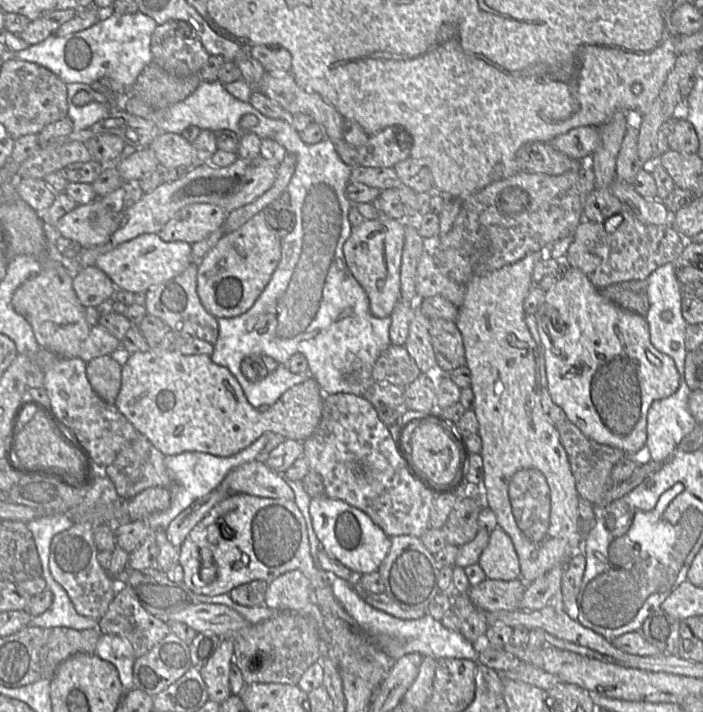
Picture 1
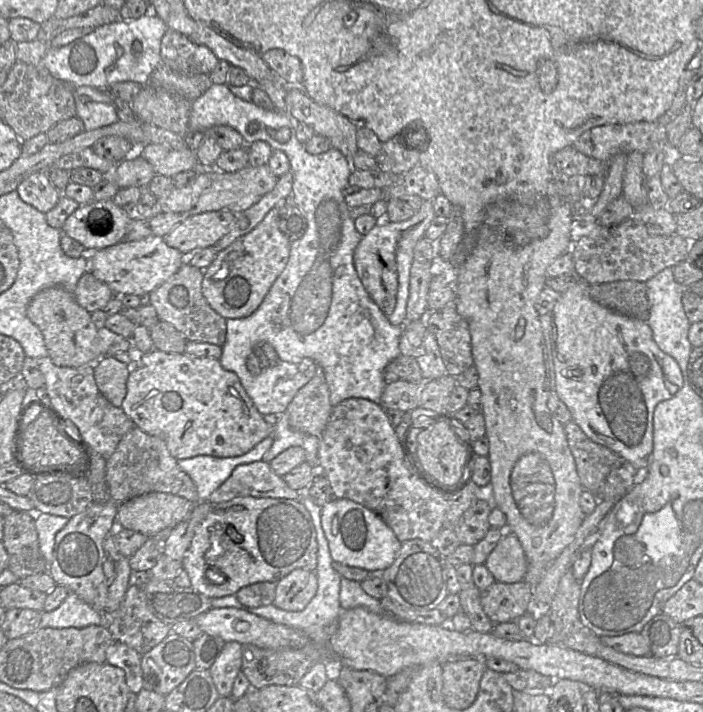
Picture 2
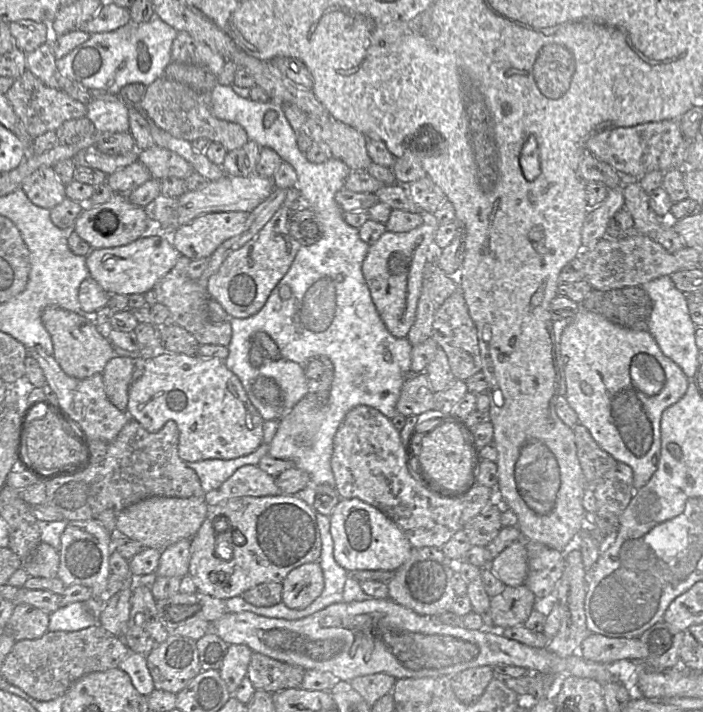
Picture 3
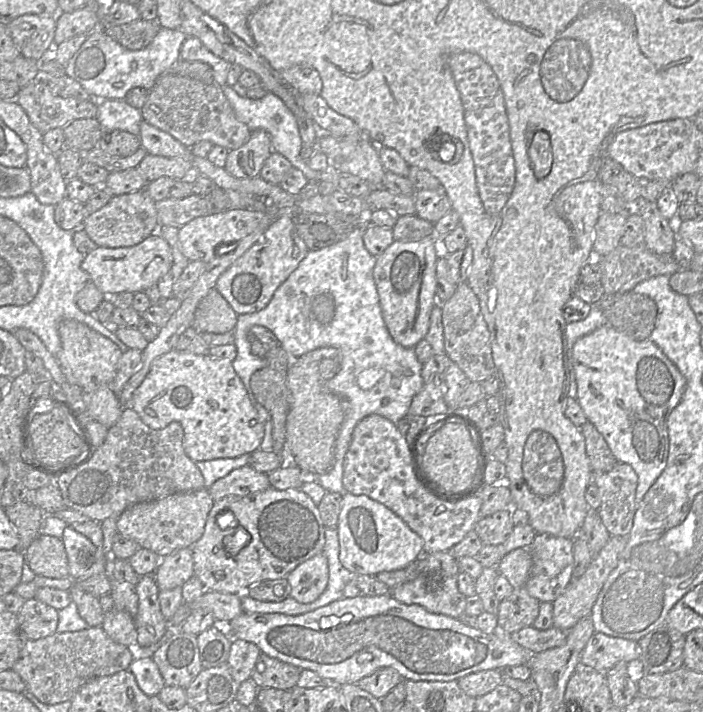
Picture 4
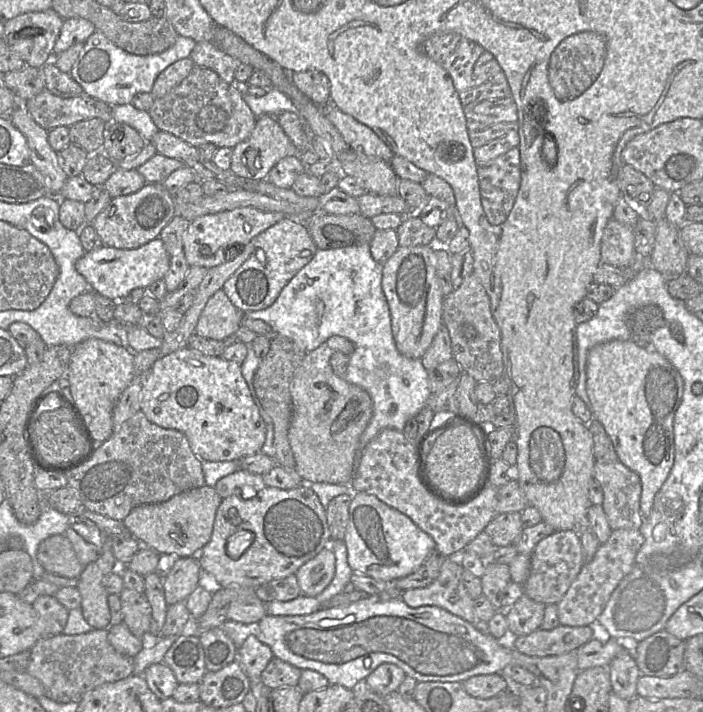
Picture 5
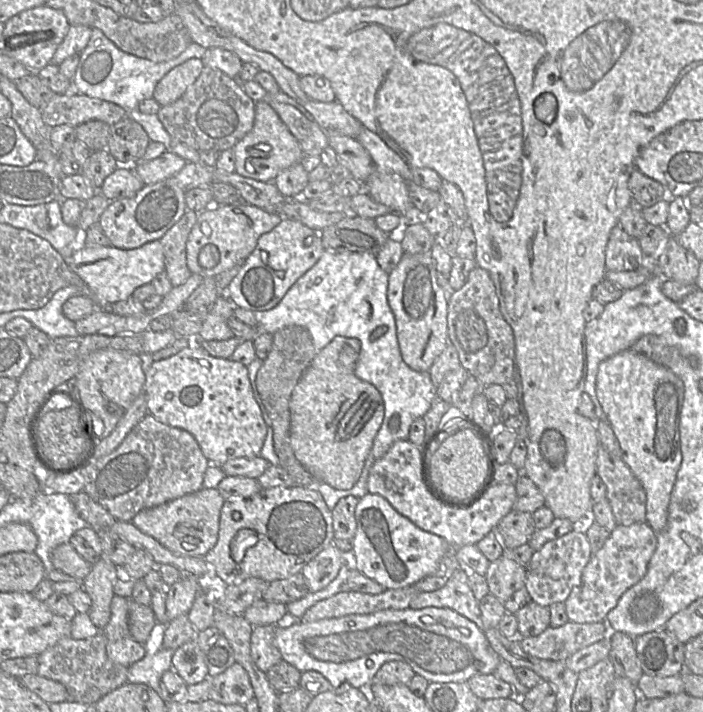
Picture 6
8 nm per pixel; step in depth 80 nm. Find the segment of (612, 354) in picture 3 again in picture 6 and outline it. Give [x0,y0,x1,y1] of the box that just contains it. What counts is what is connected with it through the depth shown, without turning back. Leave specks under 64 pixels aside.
[596,348,684,533]

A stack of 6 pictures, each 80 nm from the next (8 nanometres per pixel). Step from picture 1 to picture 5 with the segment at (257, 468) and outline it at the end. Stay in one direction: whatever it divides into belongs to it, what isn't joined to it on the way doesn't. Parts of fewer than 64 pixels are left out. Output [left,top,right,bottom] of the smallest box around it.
[214,469,266,499]

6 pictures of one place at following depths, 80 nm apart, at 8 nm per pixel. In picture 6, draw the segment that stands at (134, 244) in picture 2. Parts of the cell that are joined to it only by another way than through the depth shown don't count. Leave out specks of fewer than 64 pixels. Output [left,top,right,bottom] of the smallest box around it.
[69,240,165,304]

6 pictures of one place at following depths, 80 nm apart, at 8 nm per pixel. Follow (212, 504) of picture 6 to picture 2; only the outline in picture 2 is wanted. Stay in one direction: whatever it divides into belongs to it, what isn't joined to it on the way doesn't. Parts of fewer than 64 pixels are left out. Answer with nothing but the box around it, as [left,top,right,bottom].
[116,492,195,537]

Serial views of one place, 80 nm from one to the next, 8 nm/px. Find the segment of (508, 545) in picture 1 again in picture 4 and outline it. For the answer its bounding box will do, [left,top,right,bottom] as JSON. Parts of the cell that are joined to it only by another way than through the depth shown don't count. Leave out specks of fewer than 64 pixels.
[497,547,532,588]

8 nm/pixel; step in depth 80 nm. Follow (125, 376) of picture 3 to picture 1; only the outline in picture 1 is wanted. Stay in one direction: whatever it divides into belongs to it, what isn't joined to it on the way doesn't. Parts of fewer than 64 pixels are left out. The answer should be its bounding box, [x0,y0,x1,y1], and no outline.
[86,356,122,404]

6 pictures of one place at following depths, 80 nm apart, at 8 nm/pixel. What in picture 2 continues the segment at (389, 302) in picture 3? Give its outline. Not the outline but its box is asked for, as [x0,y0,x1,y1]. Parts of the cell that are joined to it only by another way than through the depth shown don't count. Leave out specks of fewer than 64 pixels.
[353,200,435,326]

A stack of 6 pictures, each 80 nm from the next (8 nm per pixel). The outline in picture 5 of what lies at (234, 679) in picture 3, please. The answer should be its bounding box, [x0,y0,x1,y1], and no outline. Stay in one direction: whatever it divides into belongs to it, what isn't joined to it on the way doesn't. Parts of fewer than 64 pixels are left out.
[235,634,273,684]

